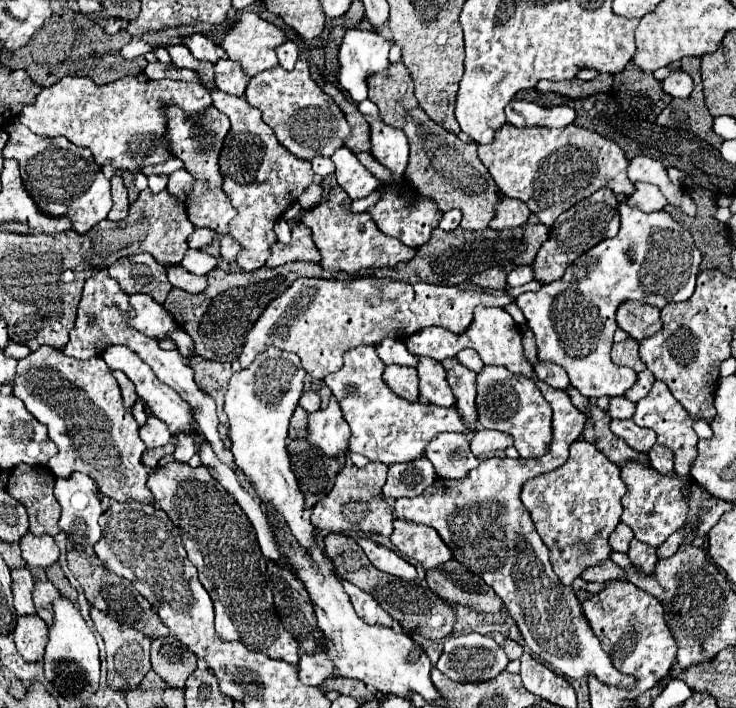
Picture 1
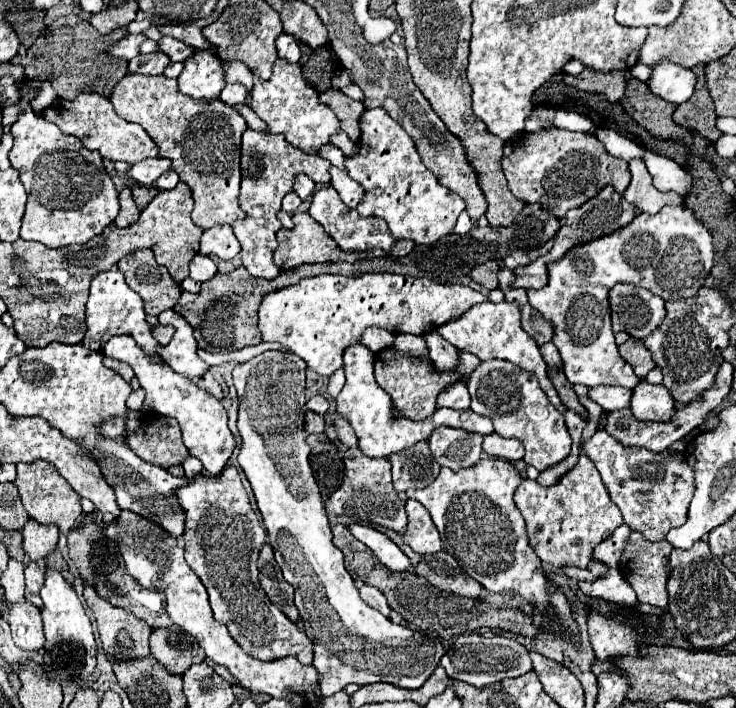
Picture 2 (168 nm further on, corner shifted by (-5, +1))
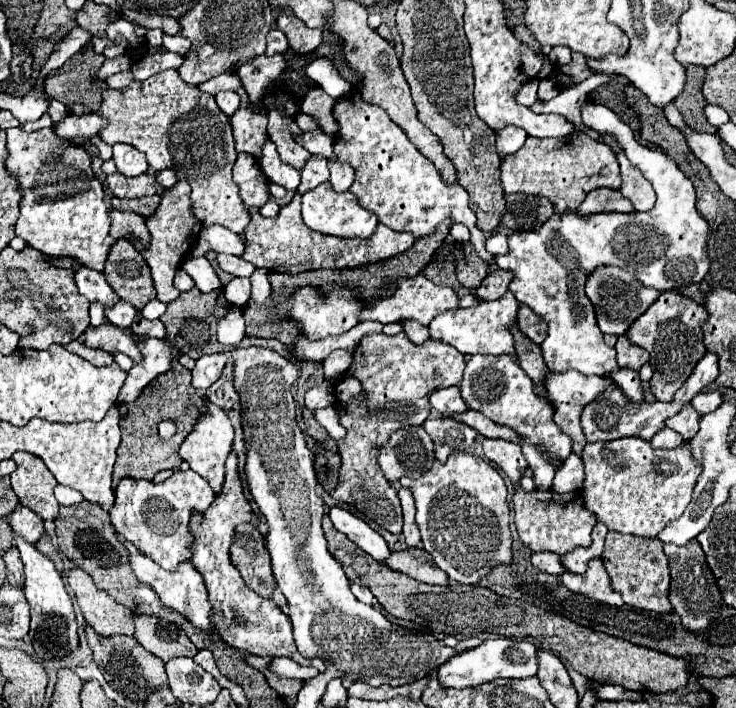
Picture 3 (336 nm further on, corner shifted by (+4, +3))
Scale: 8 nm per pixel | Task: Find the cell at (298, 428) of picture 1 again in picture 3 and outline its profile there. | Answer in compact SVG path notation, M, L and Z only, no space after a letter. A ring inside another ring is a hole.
M302 410L302 418L304 418L304 424L306 424L306 434L308 436L312 436L316 442L324 442L328 438L328 432L316 422L316 418L310 410Z

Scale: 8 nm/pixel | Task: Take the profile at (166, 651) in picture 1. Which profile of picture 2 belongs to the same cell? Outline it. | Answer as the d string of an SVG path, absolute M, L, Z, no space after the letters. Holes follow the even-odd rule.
M177 626L155 628L149 636L151 654L163 664L171 674L183 674L191 664L205 660L203 648L189 634L181 632Z

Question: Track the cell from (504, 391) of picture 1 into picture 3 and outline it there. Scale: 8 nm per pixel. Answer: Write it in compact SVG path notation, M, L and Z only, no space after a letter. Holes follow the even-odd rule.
M470 356L466 362L464 378L460 382L462 398L470 410L482 412L492 422L514 430L520 438L522 454L528 462L528 468L534 472L534 484L538 490L550 490L554 478L554 464L550 464L550 456L558 456L558 460L566 460L572 452L572 440L558 430L554 424L554 408L540 400L534 392L532 380L518 366L512 356Z

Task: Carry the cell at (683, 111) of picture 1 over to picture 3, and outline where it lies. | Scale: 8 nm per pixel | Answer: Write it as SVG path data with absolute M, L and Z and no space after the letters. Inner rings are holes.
M686 66L686 76L688 76L688 80L686 80L684 92L674 100L674 104L690 128L694 128L696 132L714 134L716 128L710 126L704 116L704 106L706 106L706 100L702 96L704 68L702 66Z

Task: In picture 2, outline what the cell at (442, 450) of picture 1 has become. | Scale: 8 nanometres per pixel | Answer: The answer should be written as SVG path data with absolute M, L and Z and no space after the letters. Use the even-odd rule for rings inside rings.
M439 426L429 438L435 460L451 470L461 470L475 464L481 458L481 442L483 438L479 434L449 426Z

